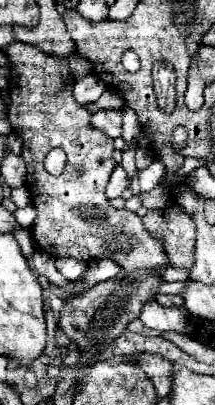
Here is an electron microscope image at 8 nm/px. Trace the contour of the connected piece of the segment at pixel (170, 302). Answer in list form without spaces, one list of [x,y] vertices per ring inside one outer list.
[[[158,293],[156,295],[156,301],[160,305],[164,305],[164,307],[184,307],[182,295],[162,295],[162,293]]]

